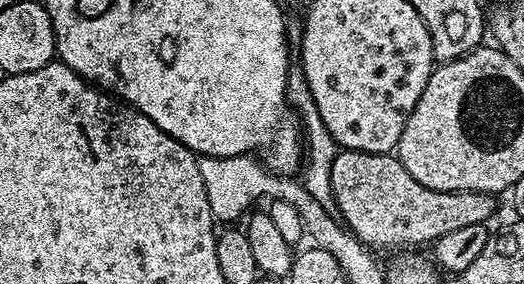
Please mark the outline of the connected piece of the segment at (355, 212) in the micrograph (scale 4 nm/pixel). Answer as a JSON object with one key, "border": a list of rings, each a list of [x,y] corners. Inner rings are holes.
{"border":[[[345,149],[339,150],[335,161],[332,163],[331,193],[334,195],[337,214],[339,216],[342,214],[342,217],[340,216],[341,222],[353,232],[353,235],[370,249],[383,247],[386,251],[392,250],[393,247],[402,247],[398,249],[418,249],[421,248],[418,247],[421,243],[426,243],[426,245],[433,244],[435,239],[444,237],[444,233],[453,233],[455,229],[461,229],[467,225],[489,224],[491,222],[490,218],[494,215],[494,202],[496,202],[495,196],[485,195],[479,191],[437,191],[436,189],[428,189],[424,185],[420,185],[420,181],[416,181],[416,177],[412,177],[412,173],[408,173],[408,169],[404,169],[404,165],[398,159],[397,154],[381,155],[380,153],[364,153],[363,151],[348,151]]]}

